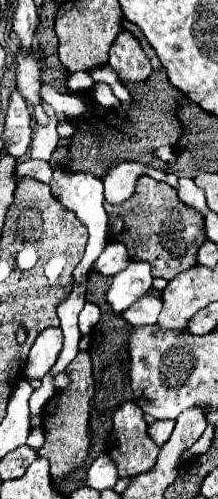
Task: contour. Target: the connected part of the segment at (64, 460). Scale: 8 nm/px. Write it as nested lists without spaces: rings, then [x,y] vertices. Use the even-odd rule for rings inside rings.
[[[79,352],[75,356],[75,360],[69,364],[67,368],[69,372],[69,386],[63,390],[57,390],[55,396],[51,398],[51,402],[43,408],[41,416],[43,416],[43,430],[45,430],[45,444],[37,450],[39,456],[47,458],[51,464],[51,476],[55,478],[63,478],[67,476],[71,470],[79,468],[89,452],[89,402],[93,398],[93,376],[91,376],[91,356],[87,352]]]

